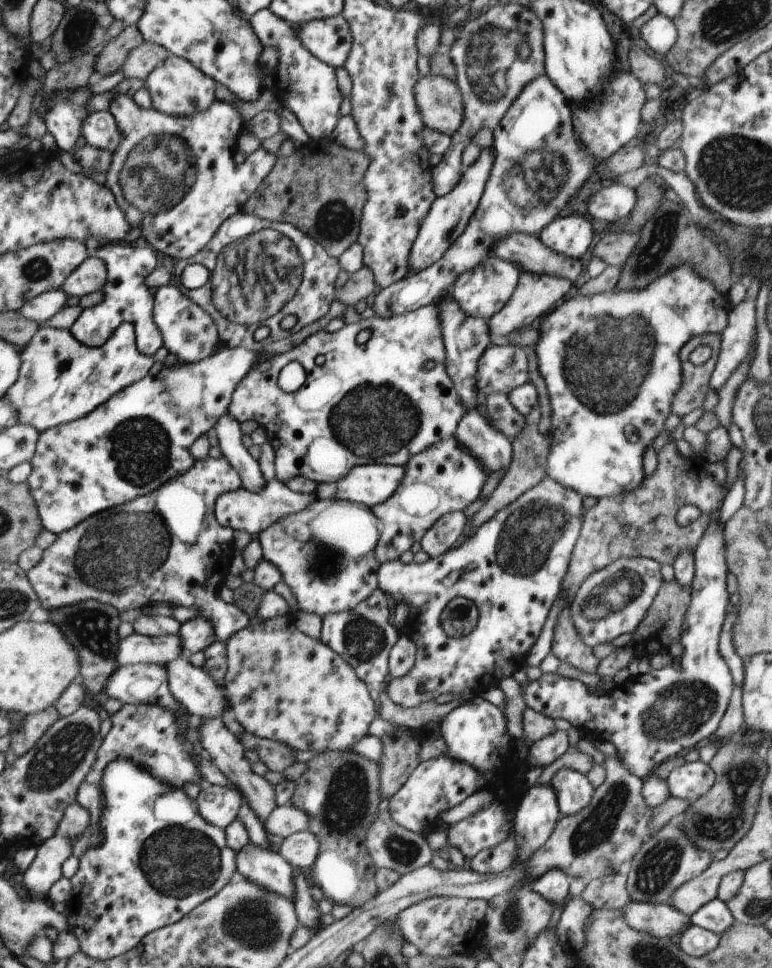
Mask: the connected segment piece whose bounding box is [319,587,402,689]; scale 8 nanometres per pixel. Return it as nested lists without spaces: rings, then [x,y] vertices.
[[[378,587],[352,610],[328,613],[321,617],[322,629],[319,640],[344,658],[354,669],[358,678],[361,678],[370,688],[382,689],[386,685],[386,676],[389,673],[389,654],[402,631],[390,622],[387,595]]]

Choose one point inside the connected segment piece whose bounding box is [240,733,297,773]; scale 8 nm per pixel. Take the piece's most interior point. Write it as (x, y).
(274, 754)

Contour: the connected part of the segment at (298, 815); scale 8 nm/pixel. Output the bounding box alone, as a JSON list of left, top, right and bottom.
[264,802,310,839]

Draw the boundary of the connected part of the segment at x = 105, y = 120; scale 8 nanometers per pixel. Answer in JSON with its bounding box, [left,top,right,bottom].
[81,110,124,154]

